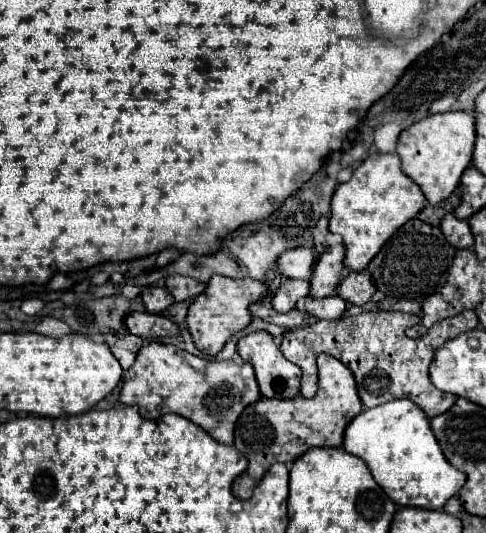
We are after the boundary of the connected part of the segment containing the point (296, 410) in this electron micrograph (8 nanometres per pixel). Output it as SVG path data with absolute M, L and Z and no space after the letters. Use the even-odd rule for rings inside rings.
M320 353L318 355L318 377L320 387L312 399L268 399L262 397L254 405L246 407L236 423L234 447L248 457L250 465L242 477L232 485L238 499L252 497L252 489L264 477L264 473L276 463L294 463L310 447L340 447L344 441L346 425L362 411L362 403L356 391L352 371L338 359Z

